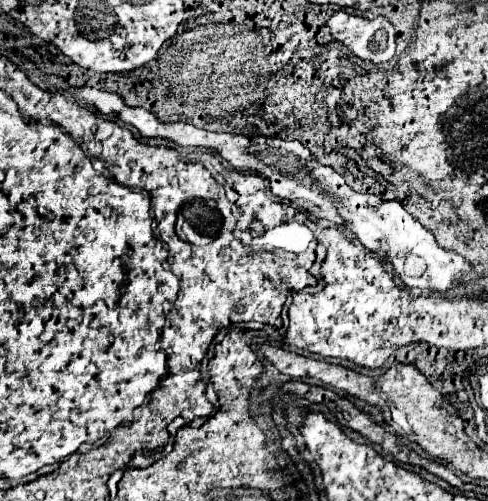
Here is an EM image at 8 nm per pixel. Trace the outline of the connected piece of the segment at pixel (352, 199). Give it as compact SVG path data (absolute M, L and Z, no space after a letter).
M46 76L46 82L50 86L70 90L76 98L80 98L86 104L96 106L100 114L112 116L122 120L124 124L132 124L138 128L138 132L144 138L164 138L178 146L192 146L192 148L210 148L218 152L224 160L228 160L236 170L254 170L264 178L270 178L272 182L272 194L294 200L294 202L310 202L310 214L318 218L326 218L334 224L348 226L356 238L368 248L378 252L382 258L392 262L396 276L404 282L404 286L412 290L430 290L432 294L448 296L452 292L454 280L460 282L460 278L468 278L472 274L470 264L450 250L444 250L436 244L432 232L428 232L418 220L414 220L400 202L392 200L386 202L374 194L358 194L354 192L344 178L334 172L328 166L322 166L308 148L304 148L298 140L280 140L280 138L246 138L236 134L220 134L220 132L208 132L198 130L192 124L176 122L176 124L162 124L156 120L156 116L144 108L130 108L124 104L124 100L118 94L94 90L94 88L70 88L62 78L58 76Z

